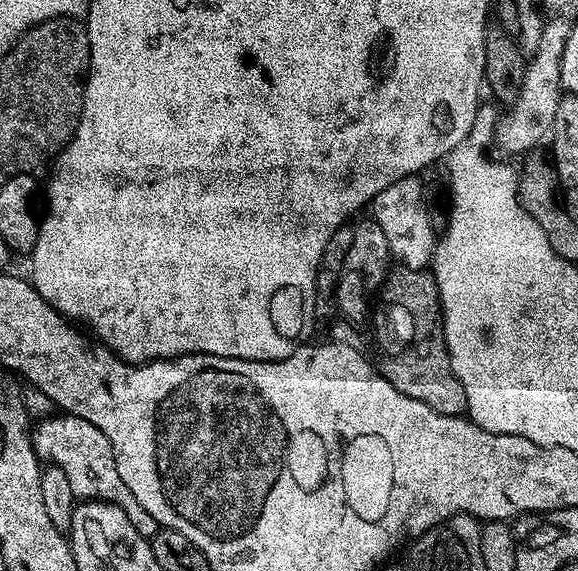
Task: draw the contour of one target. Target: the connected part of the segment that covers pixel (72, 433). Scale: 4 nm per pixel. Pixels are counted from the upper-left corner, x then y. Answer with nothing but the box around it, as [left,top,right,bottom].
[30,414,160,538]

